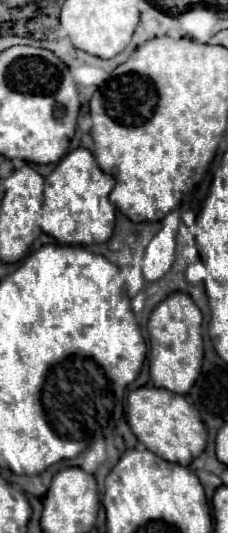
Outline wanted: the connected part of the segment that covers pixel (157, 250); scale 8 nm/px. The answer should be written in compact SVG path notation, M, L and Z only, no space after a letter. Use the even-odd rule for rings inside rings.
M172 211L162 219L162 229L152 237L152 241L146 247L146 253L142 259L142 275L148 285L164 277L164 273L168 273L168 269L172 267L174 249L176 249L174 237L176 237L178 225L180 225L180 213Z

